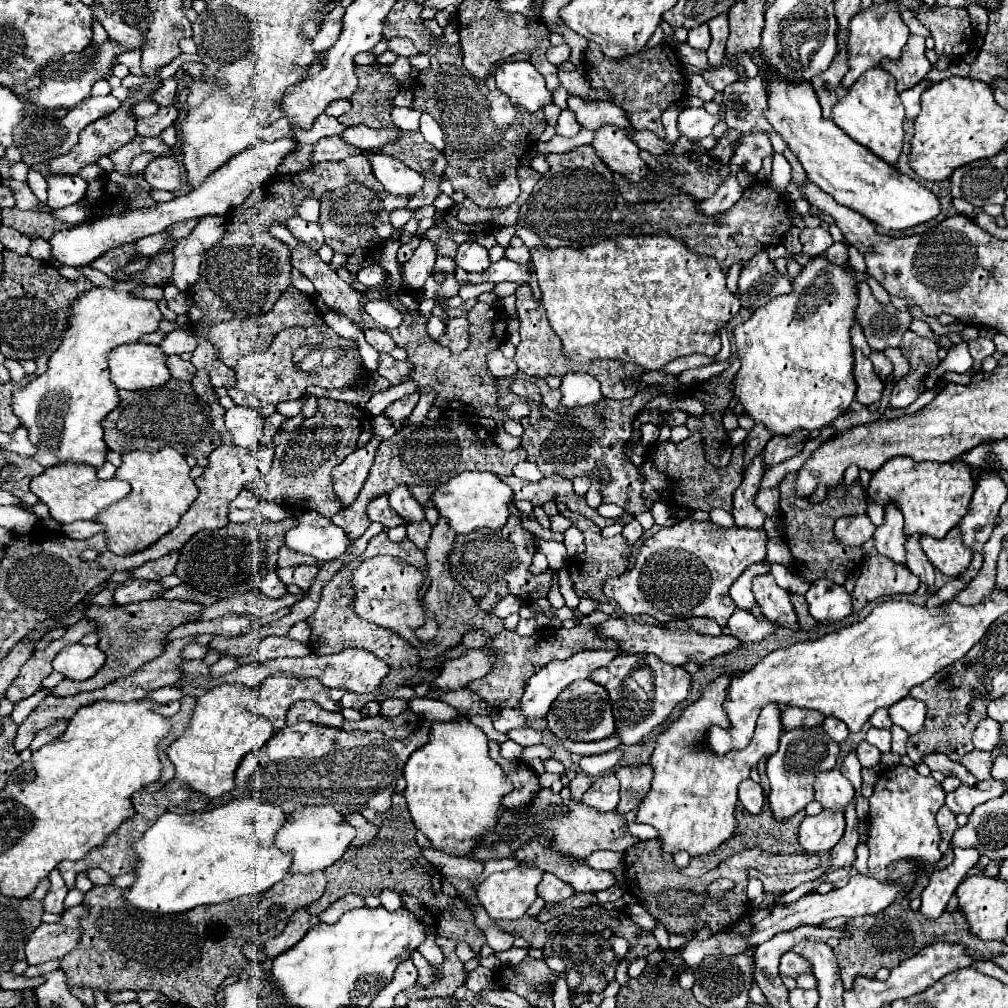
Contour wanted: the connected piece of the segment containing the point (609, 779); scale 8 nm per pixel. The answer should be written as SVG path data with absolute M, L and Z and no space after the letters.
M605 774L601 778L597 778L591 788L583 794L583 800L587 806L599 810L599 812L607 812L607 810L615 810L617 802L619 802L619 780L615 778L615 774Z

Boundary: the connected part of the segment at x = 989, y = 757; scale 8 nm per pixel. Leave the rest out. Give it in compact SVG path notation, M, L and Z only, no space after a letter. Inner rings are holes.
M973 750L961 758L961 764L977 778L977 780L989 780L991 778L991 768L993 768L993 754L991 752L981 752Z

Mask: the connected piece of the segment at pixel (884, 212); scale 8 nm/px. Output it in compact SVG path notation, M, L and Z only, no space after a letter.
M779 78L769 80L769 110L765 118L783 136L791 152L803 164L807 178L839 204L861 212L885 230L905 230L923 224L939 214L939 198L909 176L881 162L871 150L849 138L833 120L821 116L821 106L811 82L789 84Z

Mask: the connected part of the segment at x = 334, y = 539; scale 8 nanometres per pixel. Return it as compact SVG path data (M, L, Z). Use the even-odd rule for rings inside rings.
M319 512L299 514L291 532L285 532L285 546L293 552L313 556L317 562L335 560L349 544L351 540L345 532Z

